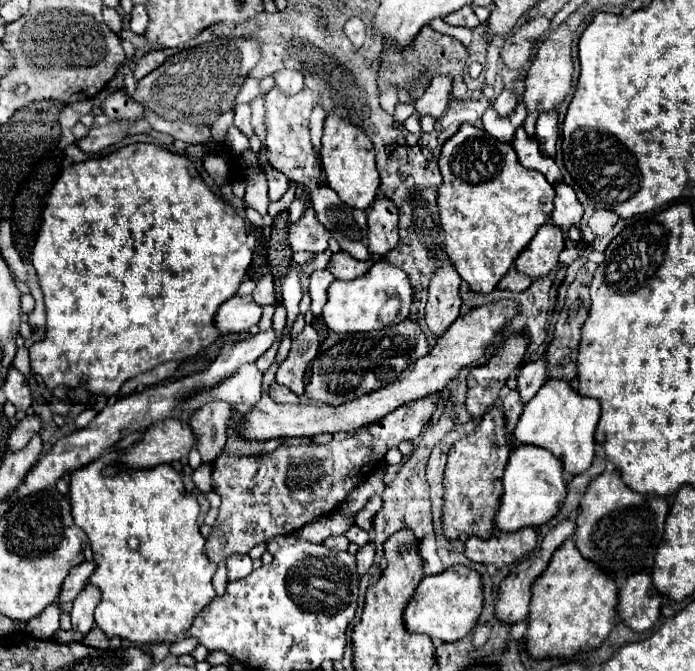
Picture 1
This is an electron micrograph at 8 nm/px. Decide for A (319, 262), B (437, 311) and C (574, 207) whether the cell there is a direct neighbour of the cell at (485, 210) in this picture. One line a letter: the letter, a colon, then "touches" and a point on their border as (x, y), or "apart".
A: apart
B: touches (456, 271)
C: touches (553, 203)

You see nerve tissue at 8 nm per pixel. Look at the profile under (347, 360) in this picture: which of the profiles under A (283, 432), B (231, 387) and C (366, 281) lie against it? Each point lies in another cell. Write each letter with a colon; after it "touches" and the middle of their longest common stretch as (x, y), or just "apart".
A: touches (376, 389)
B: apart
C: touches (367, 331)

